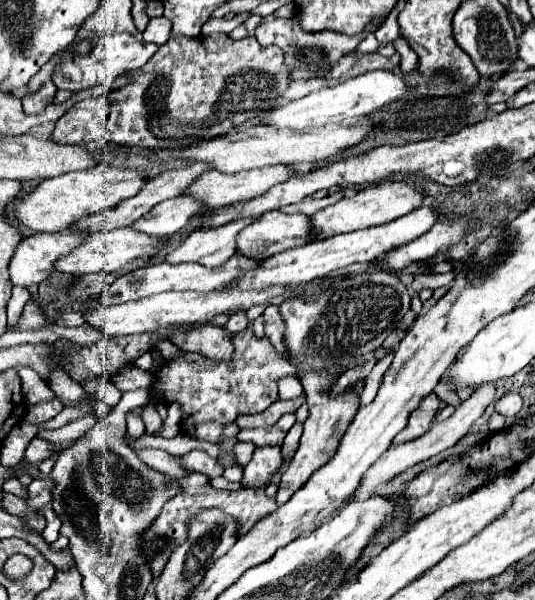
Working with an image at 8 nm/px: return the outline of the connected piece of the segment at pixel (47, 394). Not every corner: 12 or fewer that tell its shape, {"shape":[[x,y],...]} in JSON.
{"shape":[[31,368],[17,370],[29,404],[49,402],[55,392]]}

